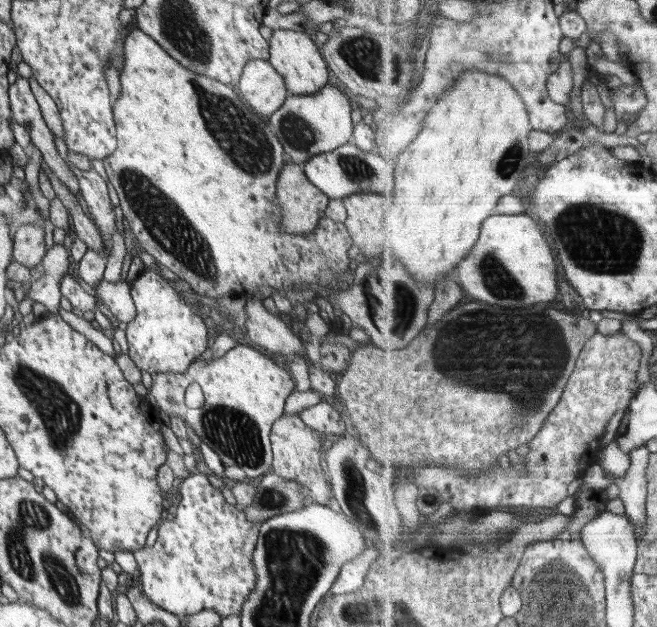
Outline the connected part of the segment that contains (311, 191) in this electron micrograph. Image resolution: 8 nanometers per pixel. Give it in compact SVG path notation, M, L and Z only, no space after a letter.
M286 162L278 175L276 183L276 198L283 208L279 227L284 232L303 235L318 228L319 221L325 218L325 210L329 203L329 196L325 195L315 184L312 184L302 165Z

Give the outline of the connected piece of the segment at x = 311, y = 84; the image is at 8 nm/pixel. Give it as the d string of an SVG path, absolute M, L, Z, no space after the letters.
M274 30L269 42L270 56L268 62L284 77L288 95L309 95L319 91L328 82L326 61L321 55L320 47L312 36L294 30Z

